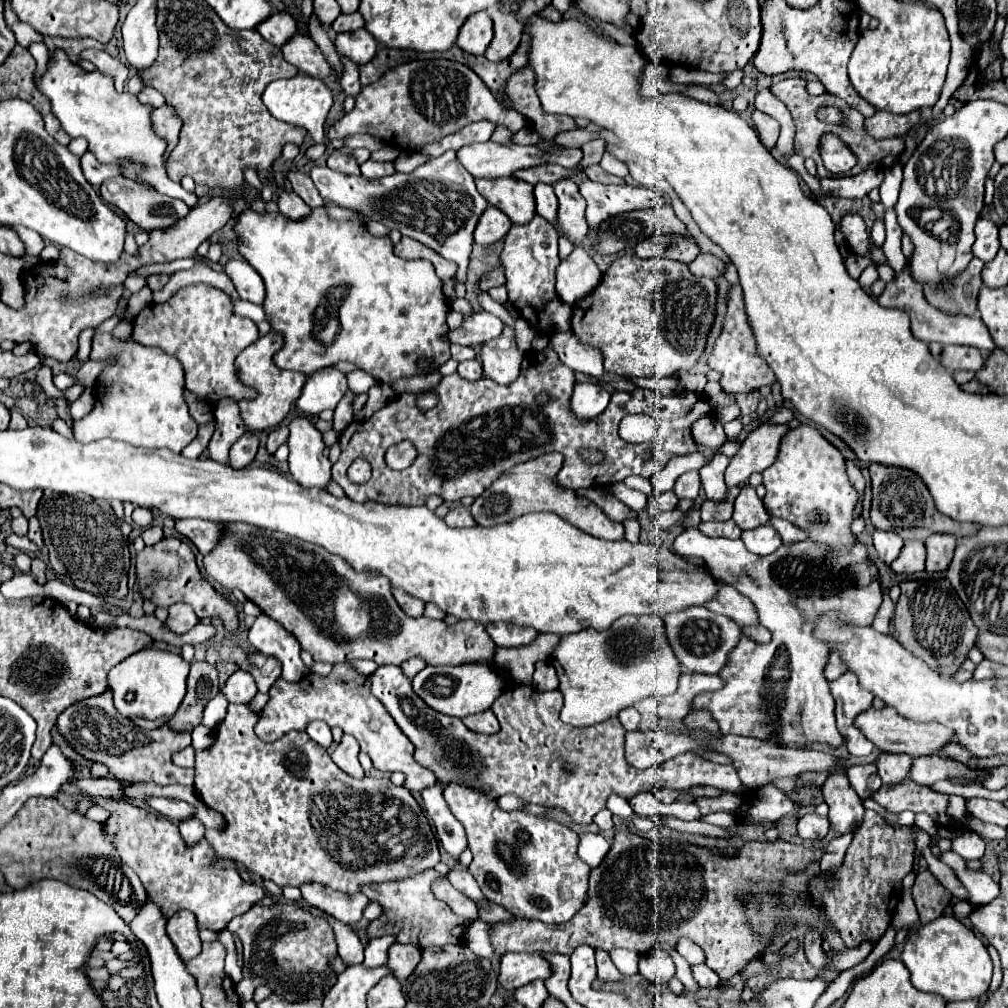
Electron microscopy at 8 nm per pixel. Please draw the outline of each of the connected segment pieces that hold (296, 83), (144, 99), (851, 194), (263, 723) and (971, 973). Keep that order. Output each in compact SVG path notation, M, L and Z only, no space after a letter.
M298 73L296 77L292 79L278 79L278 81L272 81L264 95L264 105L268 107L268 111L284 121L284 123L290 123L290 125L298 125L298 127L304 127L315 143L325 144L326 141L329 141L335 149L341 149L344 146L344 142L340 139L329 140L326 137L326 132L324 129L324 121L330 113L330 107L332 107L332 93L330 89L320 81L320 79L314 79L306 73Z
M144 87L144 89L138 93L138 100L143 104L150 104L154 108L158 108L165 103L163 95L152 89L152 87Z
M866 169L866 173L860 173L856 177L832 177L832 179L820 179L822 191L832 197L846 197L846 199L862 199L866 197L874 187L880 187L884 179L882 171Z
M350 663L334 665L332 673L326 677L308 673L296 683L286 683L282 677L278 677L268 695L270 699L254 727L262 741L272 743L288 731L304 731L310 721L318 719L326 721L330 727L340 727L344 733L354 735L360 743L360 751L370 755L376 769L404 773L404 787L408 791L422 791L436 783L434 773L414 761L414 743L398 729L386 707L370 693L370 677L360 675Z
M944 915L926 925L916 925L904 943L902 961L910 971L910 981L924 993L938 993L946 1001L980 999L990 985L992 961L984 943L972 929L962 925L956 917Z

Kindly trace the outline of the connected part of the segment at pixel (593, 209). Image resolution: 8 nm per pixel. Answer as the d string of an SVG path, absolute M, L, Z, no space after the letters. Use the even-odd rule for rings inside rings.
M586 179L580 183L580 193L588 203L586 221L590 227L598 227L600 221L618 213L664 205L662 197L658 201L656 191L636 185L604 185Z

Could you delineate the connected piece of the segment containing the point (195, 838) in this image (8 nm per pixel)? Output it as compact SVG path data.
M188 817L186 821L180 821L178 827L188 845L194 845L204 837L204 825L196 817Z

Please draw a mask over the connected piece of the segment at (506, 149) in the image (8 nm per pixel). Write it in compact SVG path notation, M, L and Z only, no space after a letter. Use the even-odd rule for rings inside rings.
M492 141L486 143L472 143L462 147L456 153L458 161L464 165L464 169L472 175L472 177L484 177L484 179L494 179L494 177L510 177L514 171L518 169L528 169L534 165L542 165L542 163L558 163L566 169L576 169L582 161L582 149L566 149L566 147L558 147L556 153L542 153L538 147L522 147L522 145L498 145Z

